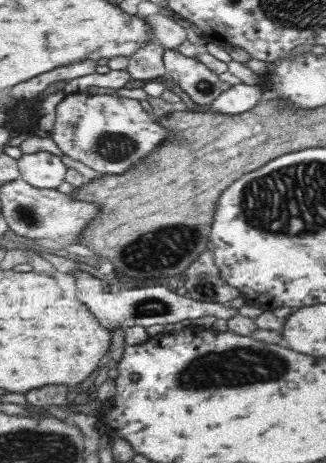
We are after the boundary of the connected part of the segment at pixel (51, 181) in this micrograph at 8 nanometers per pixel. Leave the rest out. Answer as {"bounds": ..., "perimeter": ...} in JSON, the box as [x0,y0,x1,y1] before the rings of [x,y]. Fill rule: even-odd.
{"bounds":[17,151,66,189],"perimeter":[[[48,151],[23,154],[17,159],[20,177],[38,189],[58,189],[66,181],[66,165]]]}

